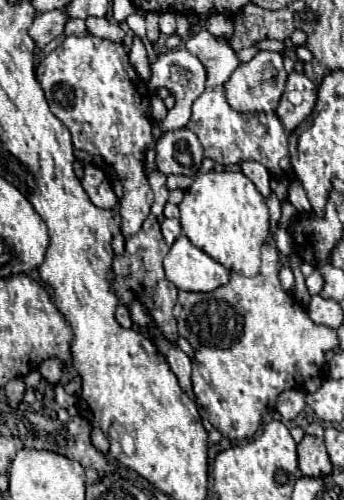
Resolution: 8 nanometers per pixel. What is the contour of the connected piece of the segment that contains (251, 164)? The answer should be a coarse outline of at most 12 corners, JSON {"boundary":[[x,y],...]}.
{"boundary":[[243,161],[243,173],[267,199],[271,195],[269,173],[261,163]]}

